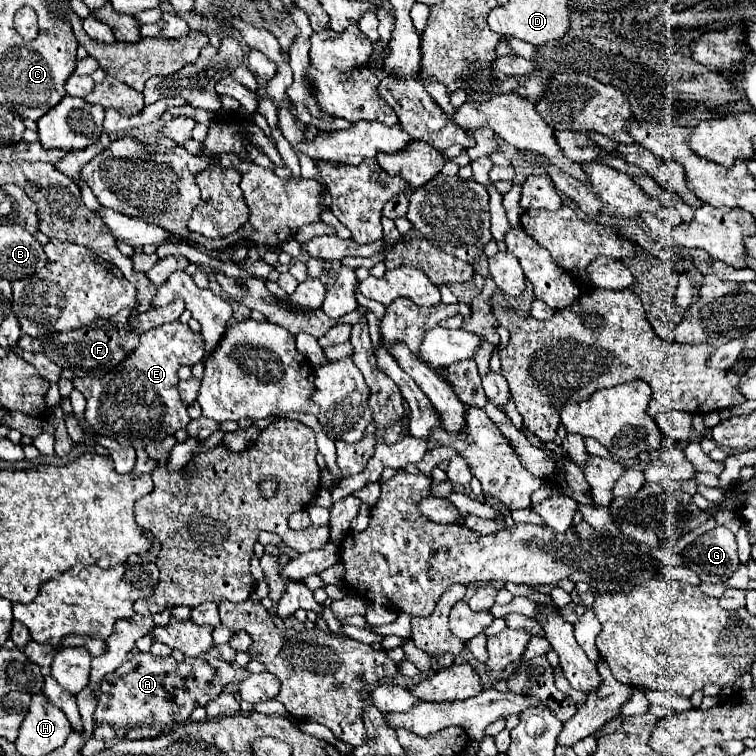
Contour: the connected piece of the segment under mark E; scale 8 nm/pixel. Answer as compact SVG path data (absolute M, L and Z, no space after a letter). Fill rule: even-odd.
M173 321L161 327L145 331L141 343L129 359L123 359L109 375L101 379L73 379L73 387L81 391L87 401L85 421L99 433L109 435L121 445L145 447L155 441L163 441L189 423L187 407L183 405L177 389L177 369L183 363L197 363L205 355L201 335L193 333L189 325Z

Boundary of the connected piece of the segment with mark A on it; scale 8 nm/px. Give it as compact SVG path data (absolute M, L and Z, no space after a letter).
M137 653L131 661L125 661L119 669L105 677L95 709L95 721L109 723L113 727L185 723L195 705L205 707L207 701L217 699L223 687L233 679L233 665L215 653L187 657L185 661Z

